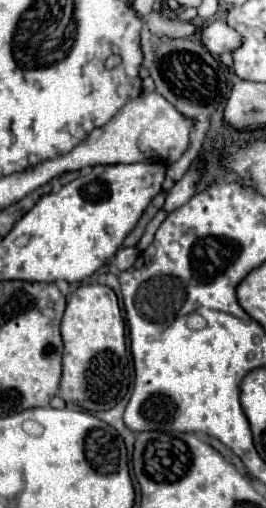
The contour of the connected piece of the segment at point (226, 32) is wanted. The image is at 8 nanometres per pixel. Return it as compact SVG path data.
M212 20L210 24L204 24L200 28L200 40L216 56L224 52L232 54L244 44L242 34L236 32L232 26L228 26L224 20Z

